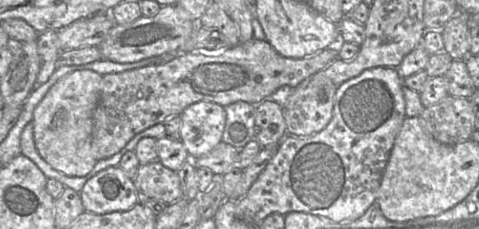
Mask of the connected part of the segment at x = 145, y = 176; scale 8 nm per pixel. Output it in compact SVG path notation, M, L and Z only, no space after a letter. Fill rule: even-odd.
M159 160L139 165L133 181L138 202L159 200L171 204L183 198L178 173L165 167Z

